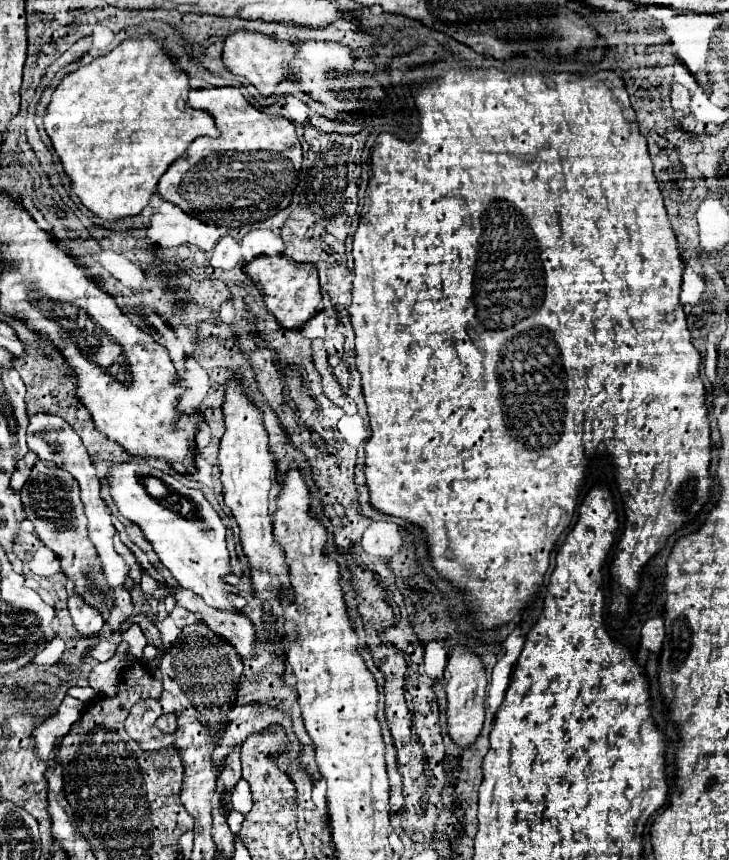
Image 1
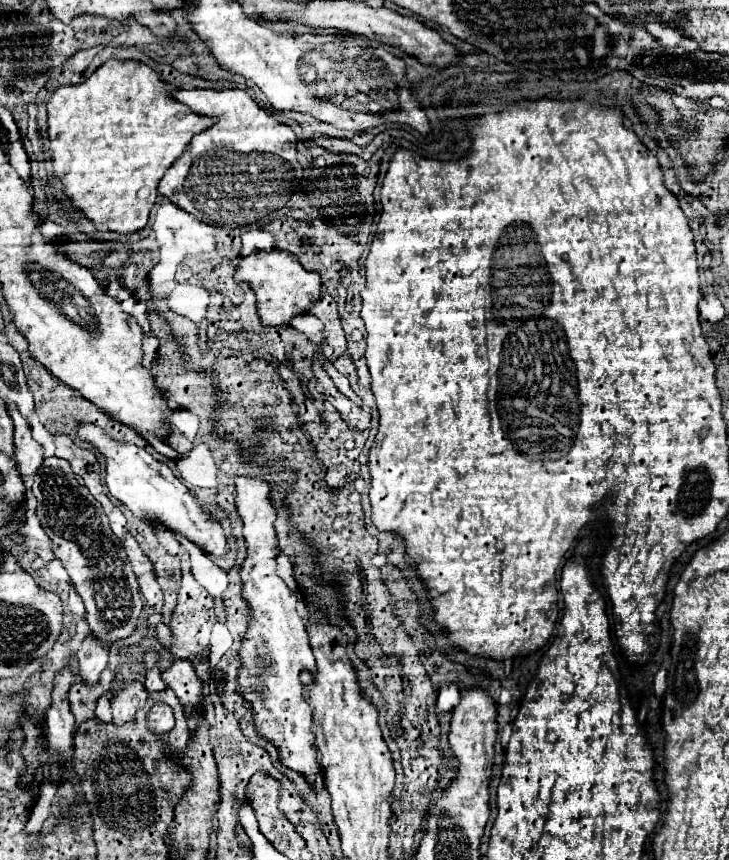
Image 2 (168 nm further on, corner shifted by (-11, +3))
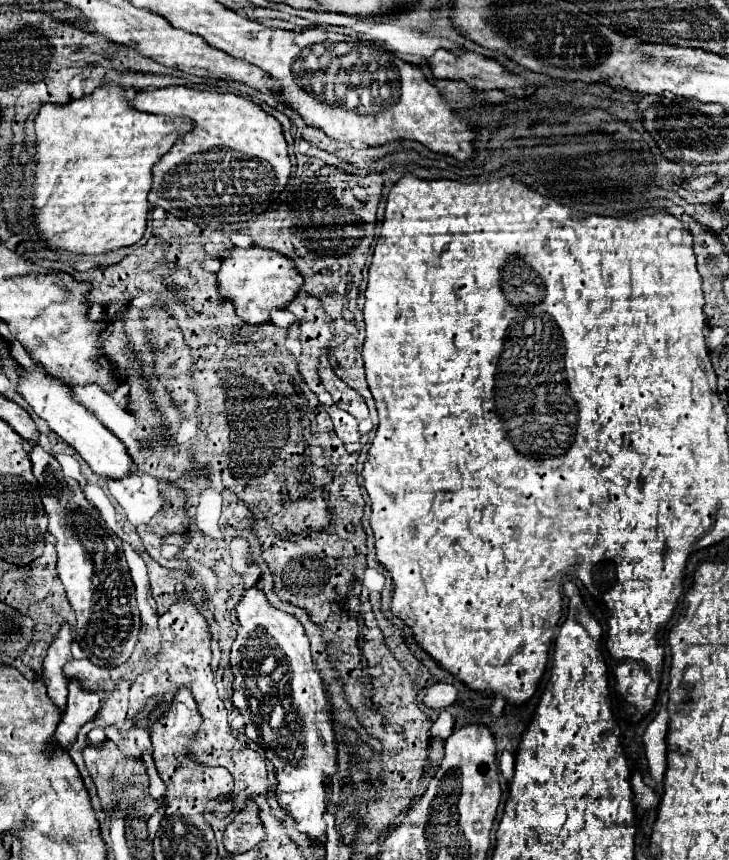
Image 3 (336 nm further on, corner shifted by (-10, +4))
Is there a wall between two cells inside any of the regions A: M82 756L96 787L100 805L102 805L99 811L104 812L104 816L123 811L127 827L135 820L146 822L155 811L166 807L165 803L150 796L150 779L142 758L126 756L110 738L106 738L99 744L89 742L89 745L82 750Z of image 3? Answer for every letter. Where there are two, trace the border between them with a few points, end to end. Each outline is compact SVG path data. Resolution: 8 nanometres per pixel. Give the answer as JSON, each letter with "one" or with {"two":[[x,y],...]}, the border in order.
{"A":"one"}

